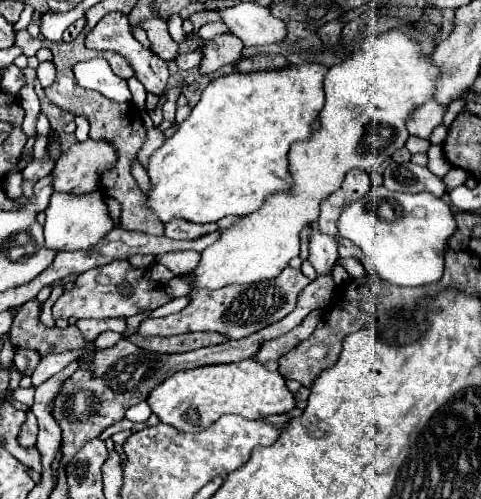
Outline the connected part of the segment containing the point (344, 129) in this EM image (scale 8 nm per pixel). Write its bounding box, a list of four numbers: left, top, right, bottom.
[166,31,438,297]

